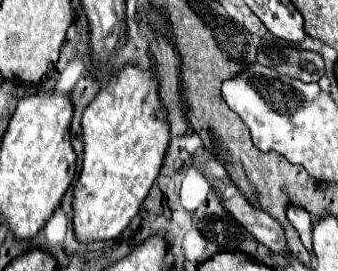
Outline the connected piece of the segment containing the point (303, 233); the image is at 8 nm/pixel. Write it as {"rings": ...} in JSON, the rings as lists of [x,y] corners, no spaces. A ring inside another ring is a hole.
{"rings":[[[289,203],[289,205],[287,205],[287,219],[289,219],[289,223],[297,229],[297,233],[299,233],[299,237],[301,237],[303,245],[305,245],[305,247],[309,249],[309,253],[311,253],[311,215],[309,215],[309,211],[303,209],[303,207],[299,207],[299,205]]]}

